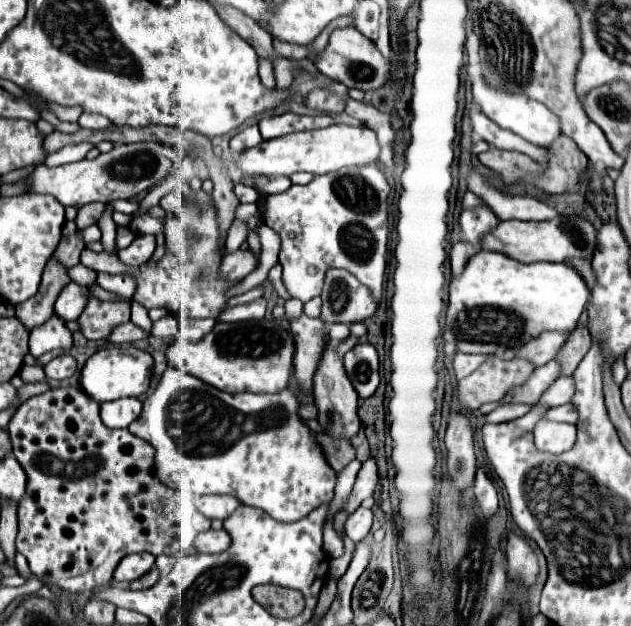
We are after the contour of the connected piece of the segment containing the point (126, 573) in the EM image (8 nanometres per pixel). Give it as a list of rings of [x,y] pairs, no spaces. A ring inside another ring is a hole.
[[[144,552],[144,554],[128,554],[124,560],[120,560],[118,568],[114,570],[114,578],[118,582],[134,582],[148,574],[154,568],[154,556]]]

